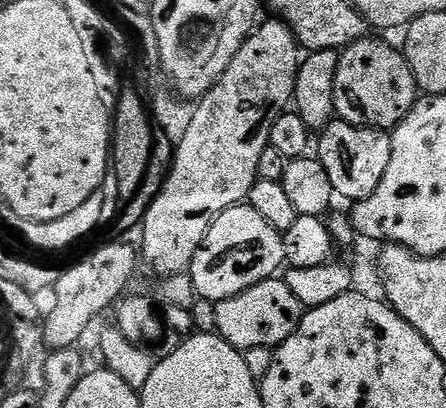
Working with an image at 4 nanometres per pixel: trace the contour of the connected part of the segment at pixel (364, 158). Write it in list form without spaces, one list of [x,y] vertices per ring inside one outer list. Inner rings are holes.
[[[334,120],[320,131],[318,138],[321,139],[318,142],[316,139],[315,154],[323,168],[327,168],[327,177],[338,199],[350,198],[350,203],[356,204],[379,188],[383,172],[387,172],[387,164],[391,164],[391,137],[386,131]]]

